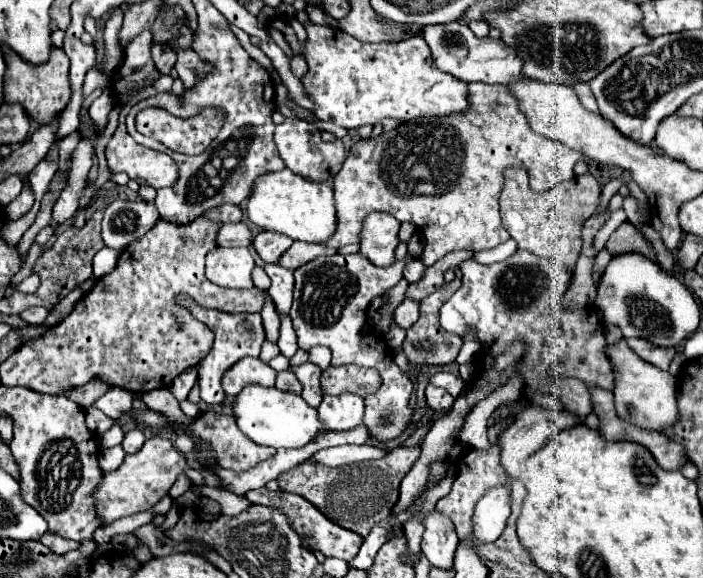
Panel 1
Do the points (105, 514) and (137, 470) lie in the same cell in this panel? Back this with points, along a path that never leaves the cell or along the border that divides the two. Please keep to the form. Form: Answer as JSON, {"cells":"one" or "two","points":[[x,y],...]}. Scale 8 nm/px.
{"cells":"one","points":[[130,500]]}

